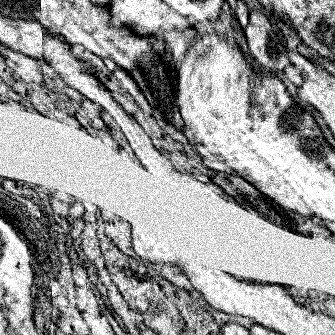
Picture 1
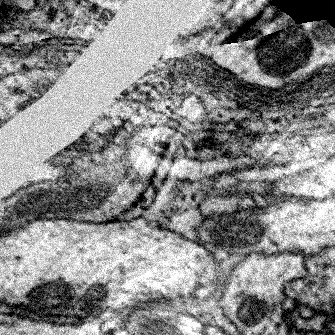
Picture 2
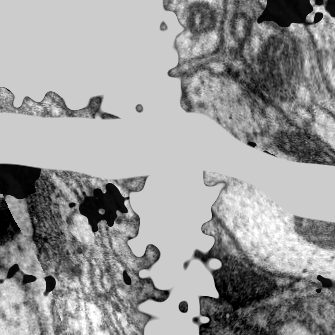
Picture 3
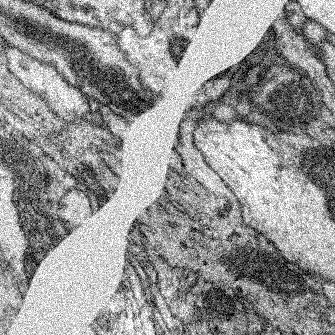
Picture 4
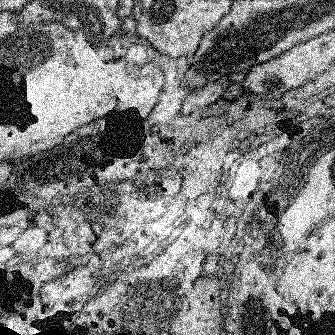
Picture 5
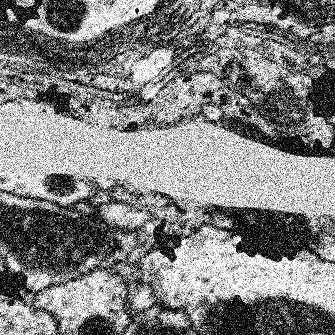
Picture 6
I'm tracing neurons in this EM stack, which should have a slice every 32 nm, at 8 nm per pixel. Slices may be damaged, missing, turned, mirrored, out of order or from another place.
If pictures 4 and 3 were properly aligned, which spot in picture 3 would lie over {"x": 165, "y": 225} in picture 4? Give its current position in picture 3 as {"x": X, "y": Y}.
{"x": 128, "y": 233}

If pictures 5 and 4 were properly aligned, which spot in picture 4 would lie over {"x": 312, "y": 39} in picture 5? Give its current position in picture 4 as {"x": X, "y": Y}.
{"x": 36, "y": 61}

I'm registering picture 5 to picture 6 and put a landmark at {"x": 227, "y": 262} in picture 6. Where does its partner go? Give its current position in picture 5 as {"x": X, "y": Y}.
{"x": 71, "y": 94}

